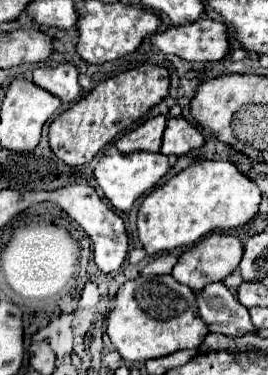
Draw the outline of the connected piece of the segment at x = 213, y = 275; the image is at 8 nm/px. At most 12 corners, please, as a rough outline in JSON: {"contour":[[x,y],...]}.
{"contour":[[212,235],[180,255],[178,283],[200,291],[240,265],[244,245]]}

